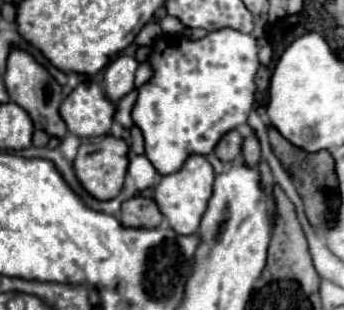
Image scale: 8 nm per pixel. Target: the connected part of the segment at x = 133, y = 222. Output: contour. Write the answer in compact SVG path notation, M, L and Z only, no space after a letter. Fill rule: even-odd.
M142 195L126 199L122 203L120 213L122 213L120 215L122 225L128 225L128 227L158 227L164 223L164 215L160 213L156 201L146 199Z

